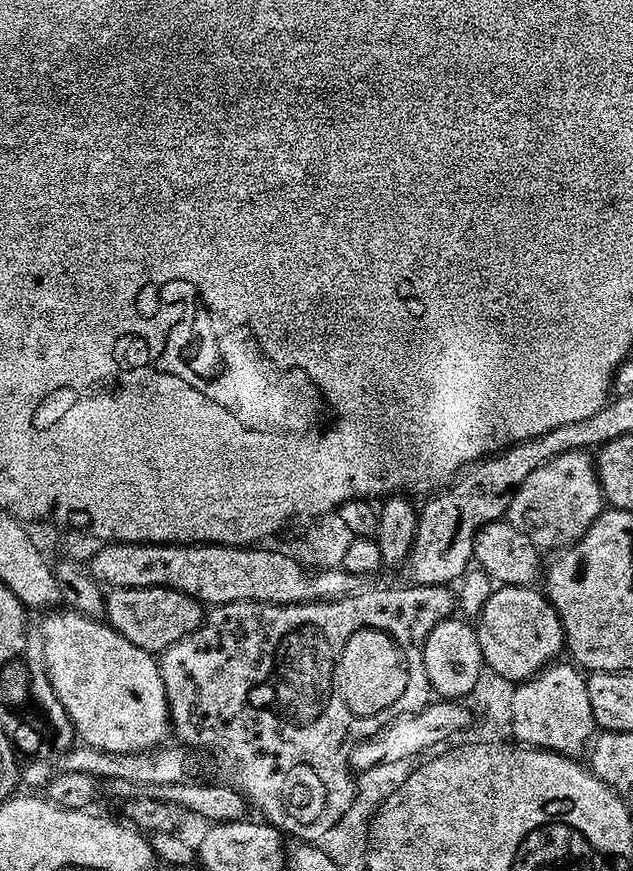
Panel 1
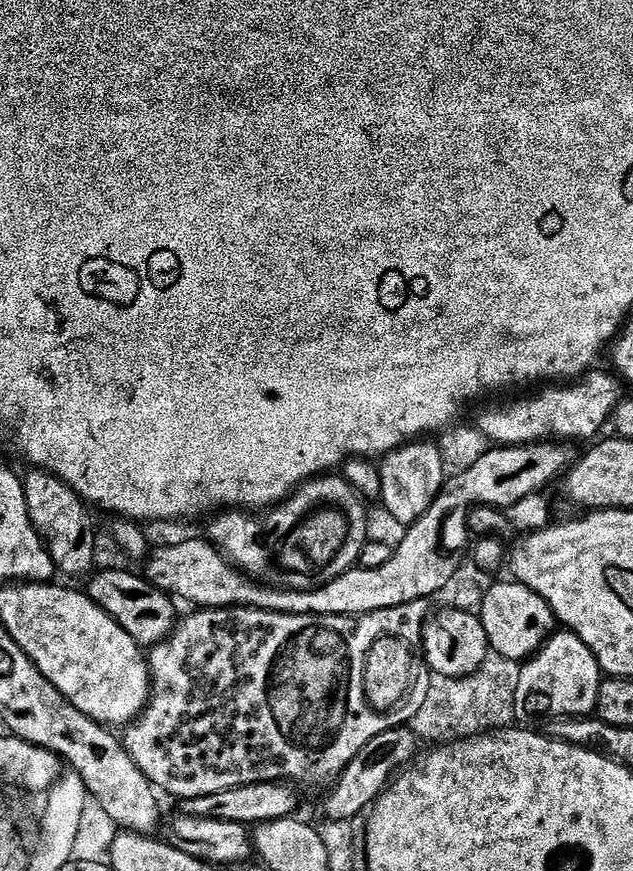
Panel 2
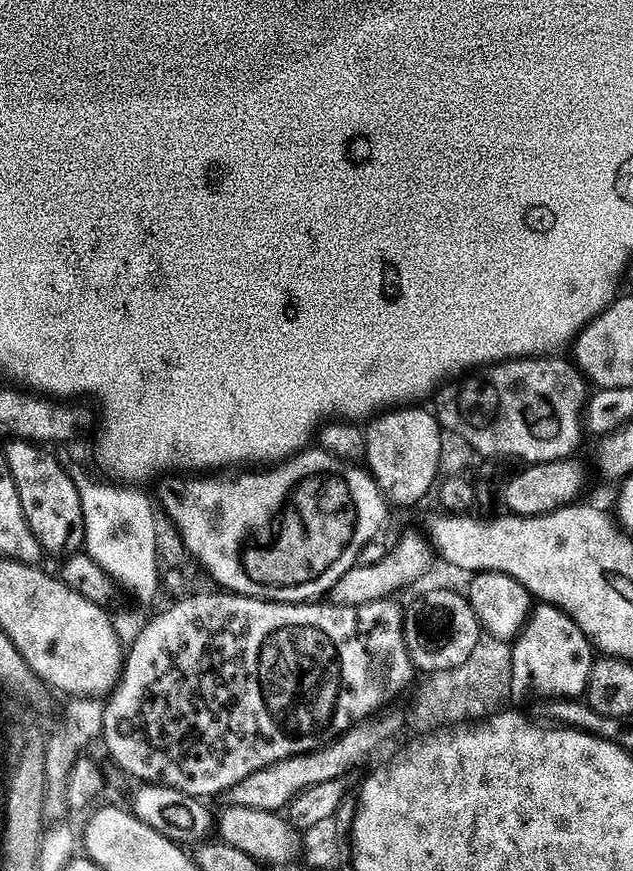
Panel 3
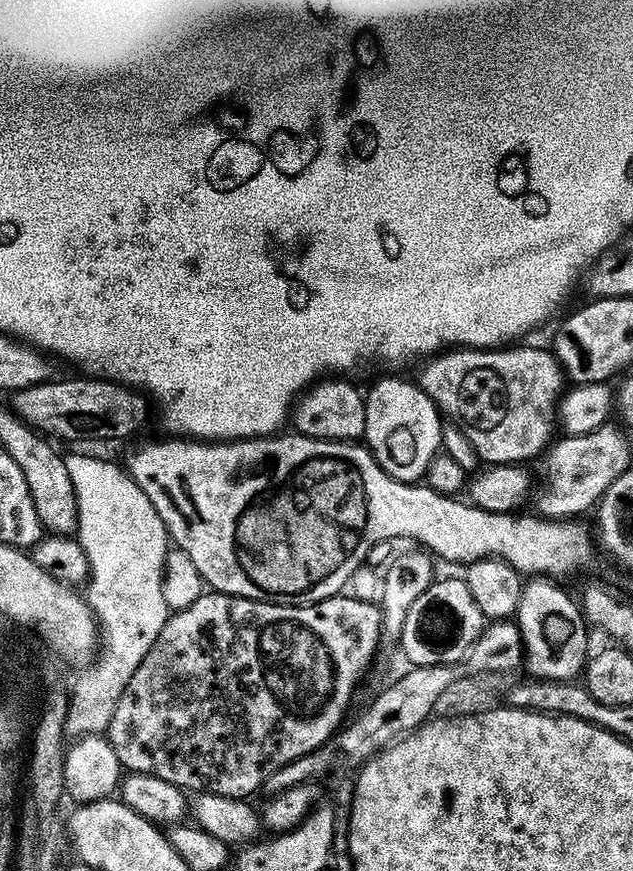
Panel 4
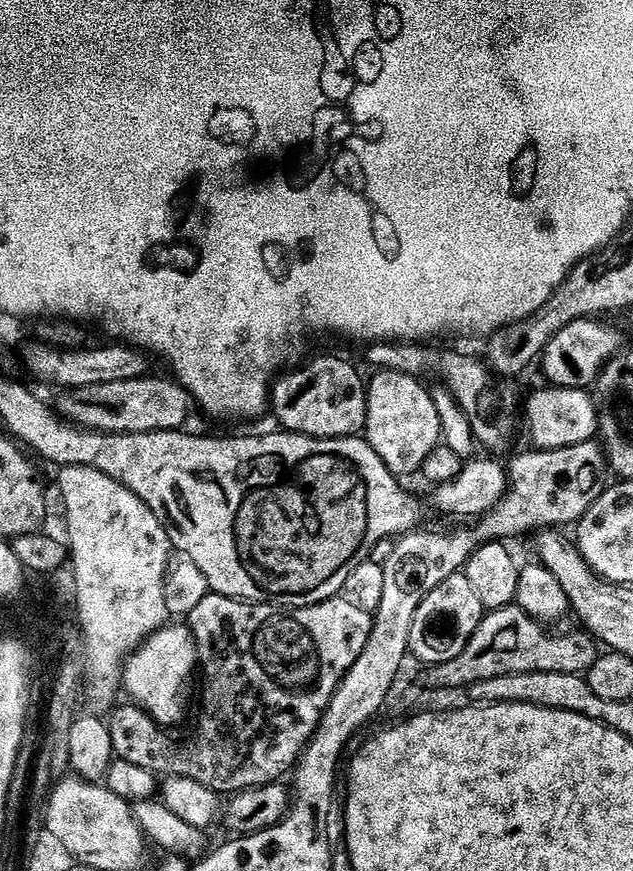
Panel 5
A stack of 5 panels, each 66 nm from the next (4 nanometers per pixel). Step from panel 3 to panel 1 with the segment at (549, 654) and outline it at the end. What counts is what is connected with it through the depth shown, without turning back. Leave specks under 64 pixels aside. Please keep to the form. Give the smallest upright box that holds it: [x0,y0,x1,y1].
[530,662,596,753]

